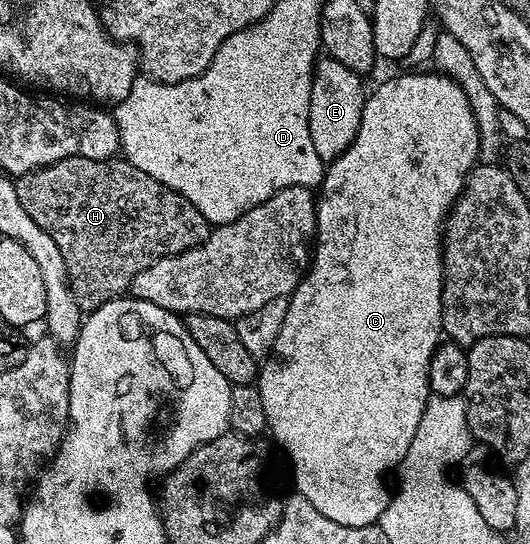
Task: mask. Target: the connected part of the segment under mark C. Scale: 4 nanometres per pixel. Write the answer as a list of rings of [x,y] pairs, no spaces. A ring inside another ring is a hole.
[[[434,70],[429,71],[394,76],[391,80],[384,81],[374,93],[371,91],[363,106],[363,116],[360,118],[354,141],[338,157],[325,165],[320,195],[316,200],[316,243],[312,248],[310,262],[305,276],[287,299],[286,312],[283,314],[279,333],[276,334],[272,354],[265,357],[256,377],[260,398],[264,398],[264,414],[269,435],[274,435],[273,443],[278,443],[286,451],[286,456],[294,467],[297,495],[307,499],[325,518],[330,518],[342,526],[368,527],[381,521],[384,510],[390,505],[392,495],[391,489],[386,489],[386,480],[382,475],[389,468],[390,471],[397,469],[404,454],[408,454],[412,434],[416,434],[416,426],[420,426],[420,414],[424,414],[424,406],[432,395],[428,382],[428,366],[443,335],[442,230],[446,213],[462,192],[467,174],[479,163],[476,118],[472,118],[472,106],[468,106],[464,90],[460,90],[460,86],[452,82],[452,78]]]

